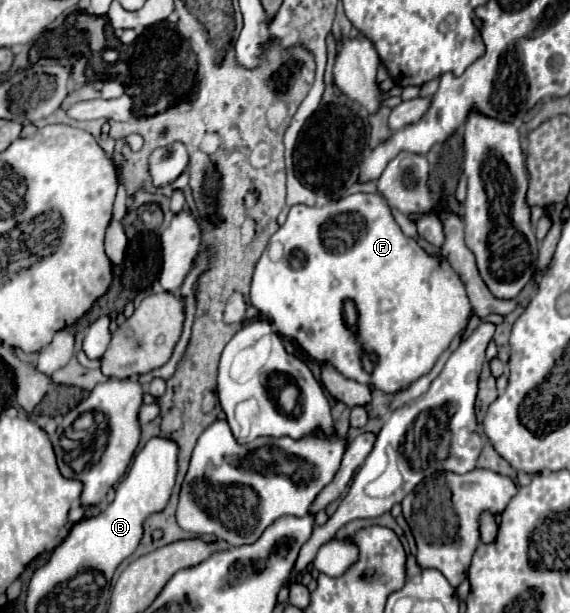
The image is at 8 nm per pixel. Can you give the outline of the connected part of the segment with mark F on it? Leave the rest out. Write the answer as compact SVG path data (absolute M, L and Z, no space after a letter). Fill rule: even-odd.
M363 192L345 196L337 202L329 202L321 208L311 208L311 206L303 206L303 204L293 206L289 210L285 224L271 236L263 256L259 258L259 262L255 266L253 284L251 284L251 304L261 312L261 316L265 316L273 324L273 328L281 336L297 340L301 344L301 348L313 360L329 362L343 376L363 382L363 384L373 384L377 390L383 390L387 394L395 394L399 390L405 390L417 378L421 378L425 372L429 372L429 368L433 368L433 364L437 362L441 352L449 348L451 340L467 326L467 322L471 318L471 304L469 304L469 298L465 292L465 284L461 284L461 278L457 276L457 272L453 272L453 268L449 268L449 262L443 257L429 256L427 252L423 252L413 238L409 238L401 232L401 228L393 220L393 214L391 214L387 202L379 194L363 194ZM347 300L353 302L353 306L357 310L357 324L355 326L347 326L347 322L343 318L343 306Z

